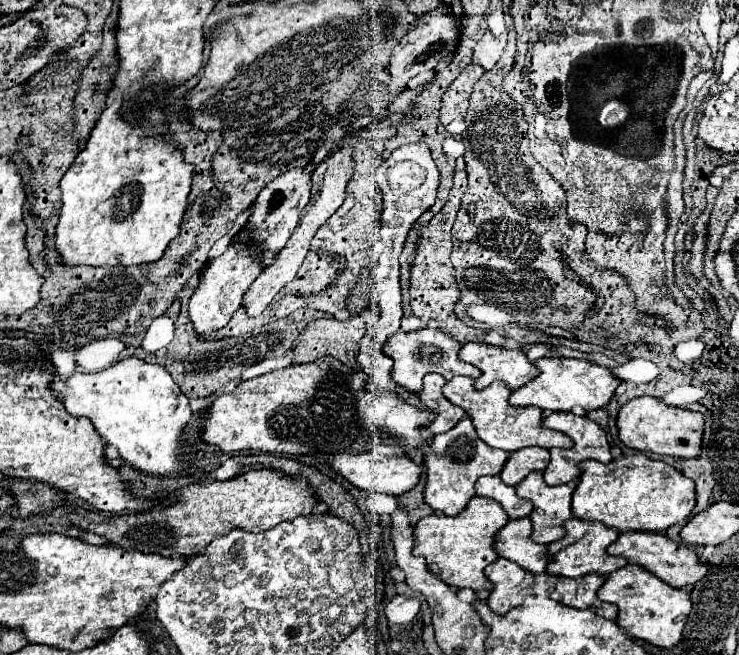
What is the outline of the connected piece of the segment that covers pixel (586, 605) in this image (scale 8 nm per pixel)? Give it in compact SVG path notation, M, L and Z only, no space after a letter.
M497 557L497 561L487 565L485 573L487 573L487 579L493 583L493 591L489 593L487 605L497 615L505 615L509 609L517 607L523 601L525 595L545 595L545 597L551 597L551 599L555 599L563 605L569 605L569 607L575 607L575 609L591 609L597 615L615 621L617 607L613 603L603 603L597 597L597 589L605 581L603 575L589 573L589 575L583 575L579 579L567 579L567 577L555 577L555 575L549 575L549 573L529 573L529 571L521 569L517 563L511 563L509 559L503 559L503 557Z

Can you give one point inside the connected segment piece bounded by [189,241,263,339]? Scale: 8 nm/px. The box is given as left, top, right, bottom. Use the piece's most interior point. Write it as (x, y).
(218, 295)

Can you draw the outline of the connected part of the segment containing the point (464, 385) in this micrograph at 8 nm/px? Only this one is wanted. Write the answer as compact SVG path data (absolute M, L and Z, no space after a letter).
M453 377L451 381L445 383L443 395L451 403L465 409L465 413L473 419L477 435L489 447L497 447L497 449L511 453L511 451L517 451L517 449L523 449L523 447L529 447L529 445L537 445L537 447L543 447L543 449L553 449L553 447L569 449L573 445L573 441L567 435L541 427L543 411L539 407L513 407L513 405L509 405L511 391L501 381L495 381L495 385L483 389L483 391L475 391L473 379Z

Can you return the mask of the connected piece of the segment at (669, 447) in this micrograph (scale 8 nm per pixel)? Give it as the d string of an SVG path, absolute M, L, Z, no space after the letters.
M637 397L621 407L617 417L617 429L621 443L631 449L673 457L697 457L701 451L703 415L689 409L669 407L655 397Z

